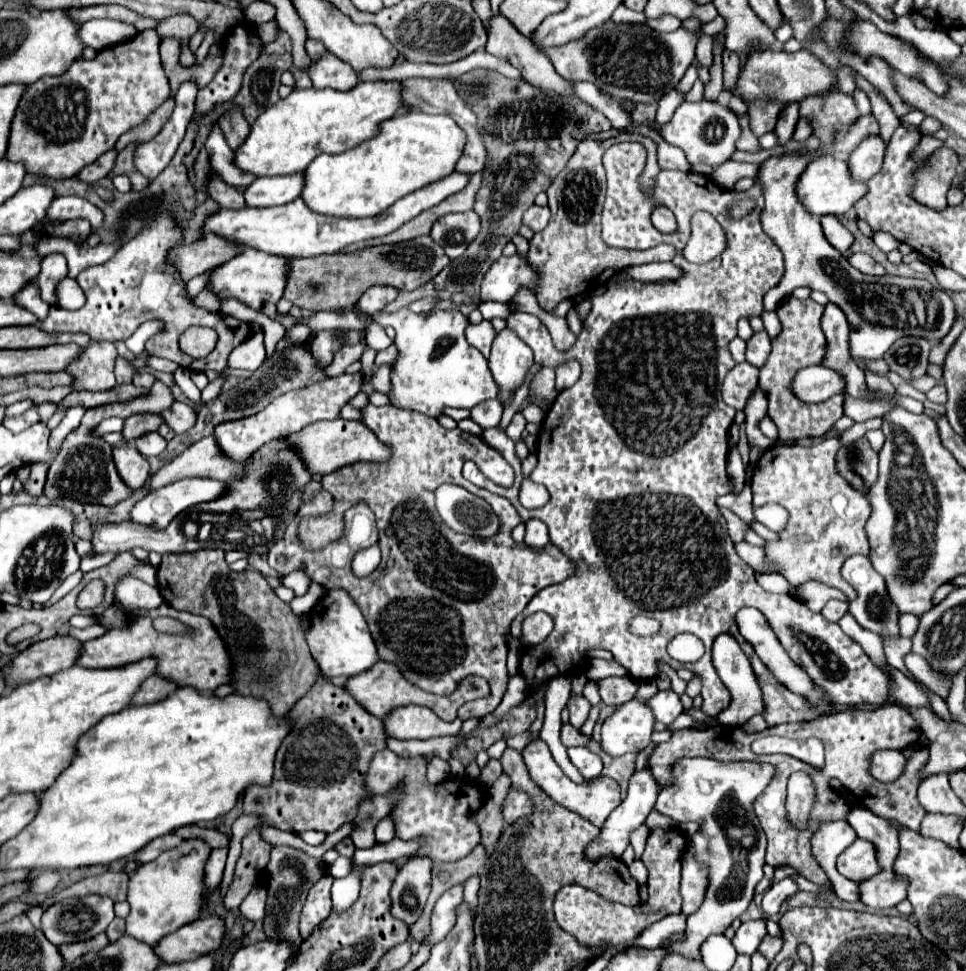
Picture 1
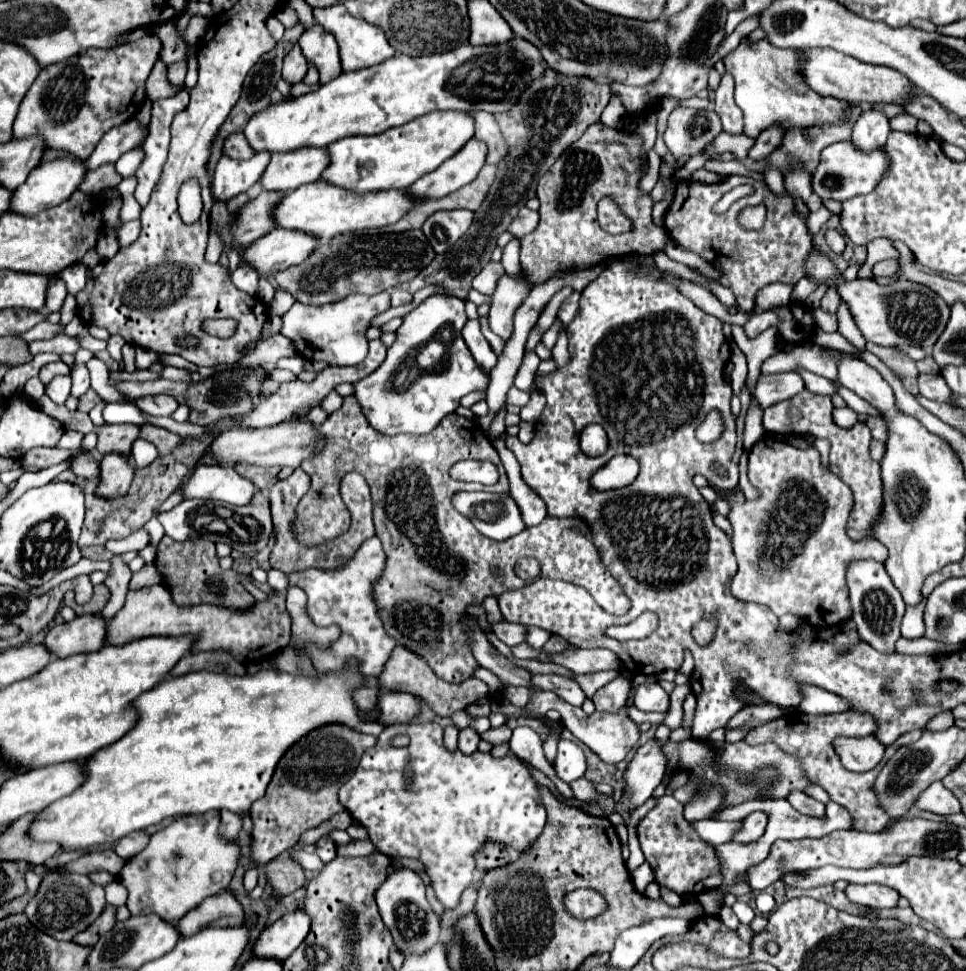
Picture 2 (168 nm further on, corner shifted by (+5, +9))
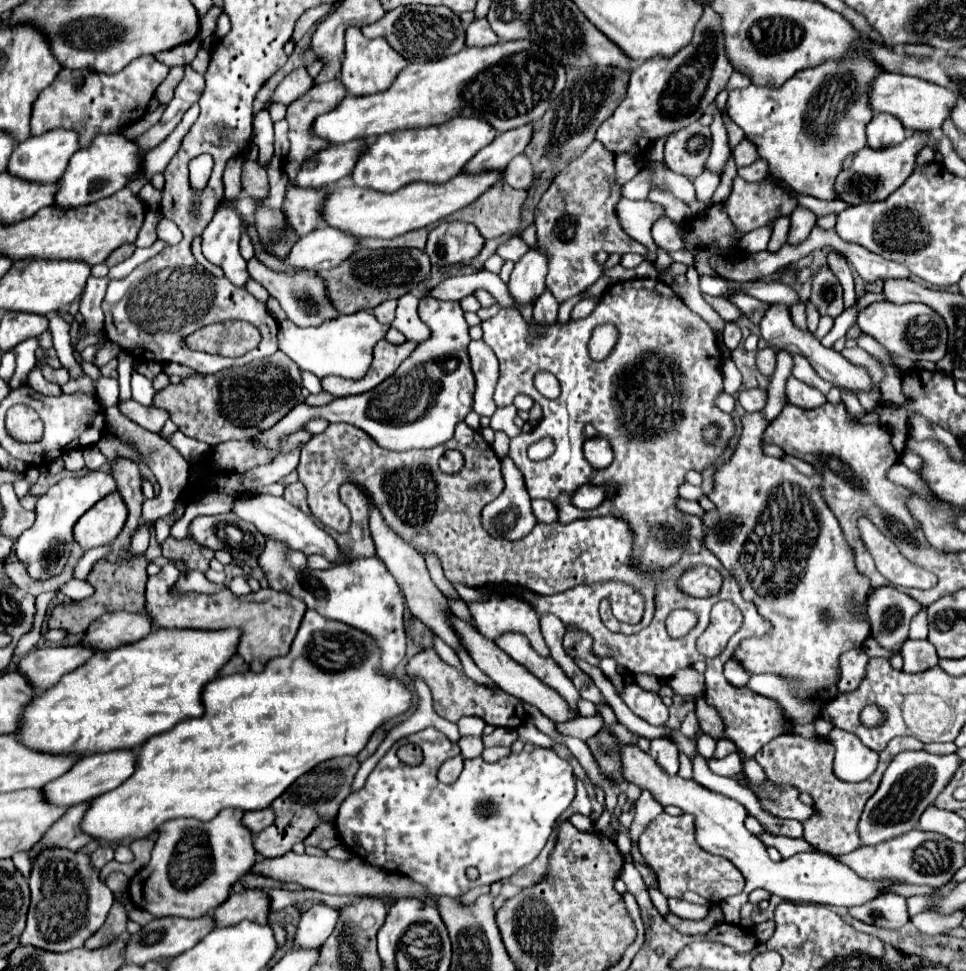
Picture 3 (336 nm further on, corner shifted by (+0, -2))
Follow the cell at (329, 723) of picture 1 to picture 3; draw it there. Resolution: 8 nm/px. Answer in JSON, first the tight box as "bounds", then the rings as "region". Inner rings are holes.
{"bounds":[254,756,360,858],"region":[[[340,756],[320,762],[316,768],[300,776],[282,796],[278,796],[272,802],[272,810],[276,818],[268,828],[264,828],[258,836],[254,836],[256,852],[260,852],[264,858],[284,856],[292,850],[296,842],[304,842],[316,826],[324,824],[326,820],[332,822],[336,818],[340,804],[352,792],[352,782],[358,768],[360,762],[356,756]]]}

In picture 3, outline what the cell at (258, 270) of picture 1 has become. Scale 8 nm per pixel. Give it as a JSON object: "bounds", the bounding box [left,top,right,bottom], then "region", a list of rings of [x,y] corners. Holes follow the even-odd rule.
{"bounds":[284,226,358,272],"region":[[[320,226],[310,234],[302,236],[292,246],[284,262],[296,270],[298,268],[306,268],[310,272],[328,270],[340,264],[340,260],[346,260],[354,252],[356,242],[358,240],[352,240],[352,236],[344,236],[334,228]]]}

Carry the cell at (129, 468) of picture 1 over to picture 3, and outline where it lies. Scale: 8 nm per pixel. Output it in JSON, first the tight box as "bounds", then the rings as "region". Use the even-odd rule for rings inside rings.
{"bounds":[76,492,128,550],"region":[[[112,492],[104,496],[104,500],[96,502],[78,522],[76,522],[76,542],[80,542],[86,550],[108,544],[116,540],[128,520],[128,508],[120,496],[120,492]]]}

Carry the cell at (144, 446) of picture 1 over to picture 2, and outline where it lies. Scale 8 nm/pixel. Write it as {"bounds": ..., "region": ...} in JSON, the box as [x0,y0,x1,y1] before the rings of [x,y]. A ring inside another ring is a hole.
{"bounds":[131,439,157,469],"region":[[[137,439],[137,441],[133,443],[131,455],[133,455],[135,469],[141,469],[141,467],[147,467],[151,461],[155,461],[157,449],[155,449],[151,443],[147,443],[147,441],[143,441],[143,439]]]}

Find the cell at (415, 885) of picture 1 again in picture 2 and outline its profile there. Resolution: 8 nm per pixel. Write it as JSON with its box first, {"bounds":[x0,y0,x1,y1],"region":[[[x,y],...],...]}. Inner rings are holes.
{"bounds":[377,869,441,955],"region":[[[401,869],[401,871],[391,873],[377,891],[377,907],[379,907],[379,915],[381,915],[383,923],[387,925],[387,929],[393,935],[395,947],[399,951],[403,951],[405,955],[421,953],[421,951],[429,949],[431,945],[439,943],[441,917],[431,909],[429,901],[425,899],[425,885],[415,871]],[[403,931],[409,931],[409,937]]]}

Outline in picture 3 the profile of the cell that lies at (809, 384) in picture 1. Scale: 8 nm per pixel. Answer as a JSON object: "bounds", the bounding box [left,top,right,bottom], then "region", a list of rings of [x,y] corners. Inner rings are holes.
{"bounds":[738,388,768,412],"region":[[[752,388],[752,390],[742,390],[738,396],[740,404],[744,406],[746,412],[760,412],[762,406],[768,402],[768,392],[762,388]]]}

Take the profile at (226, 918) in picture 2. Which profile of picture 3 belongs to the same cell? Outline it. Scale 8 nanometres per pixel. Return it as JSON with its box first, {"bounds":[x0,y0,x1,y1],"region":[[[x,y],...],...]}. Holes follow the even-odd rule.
{"bounds":[212,890,270,928],"region":[[[246,890],[242,894],[230,894],[228,900],[214,910],[212,920],[216,922],[216,928],[226,928],[242,920],[266,924],[268,908],[270,900],[266,894],[262,894],[262,890]]]}

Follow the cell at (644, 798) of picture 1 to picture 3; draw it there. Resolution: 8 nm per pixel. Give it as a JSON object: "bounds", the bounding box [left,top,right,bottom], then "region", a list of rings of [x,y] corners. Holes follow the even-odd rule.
{"bounds":[648,738,678,776],"region":[[[668,738],[652,740],[652,746],[650,746],[648,754],[658,762],[658,766],[666,774],[674,776],[678,772],[678,748],[672,740],[668,740]]]}

